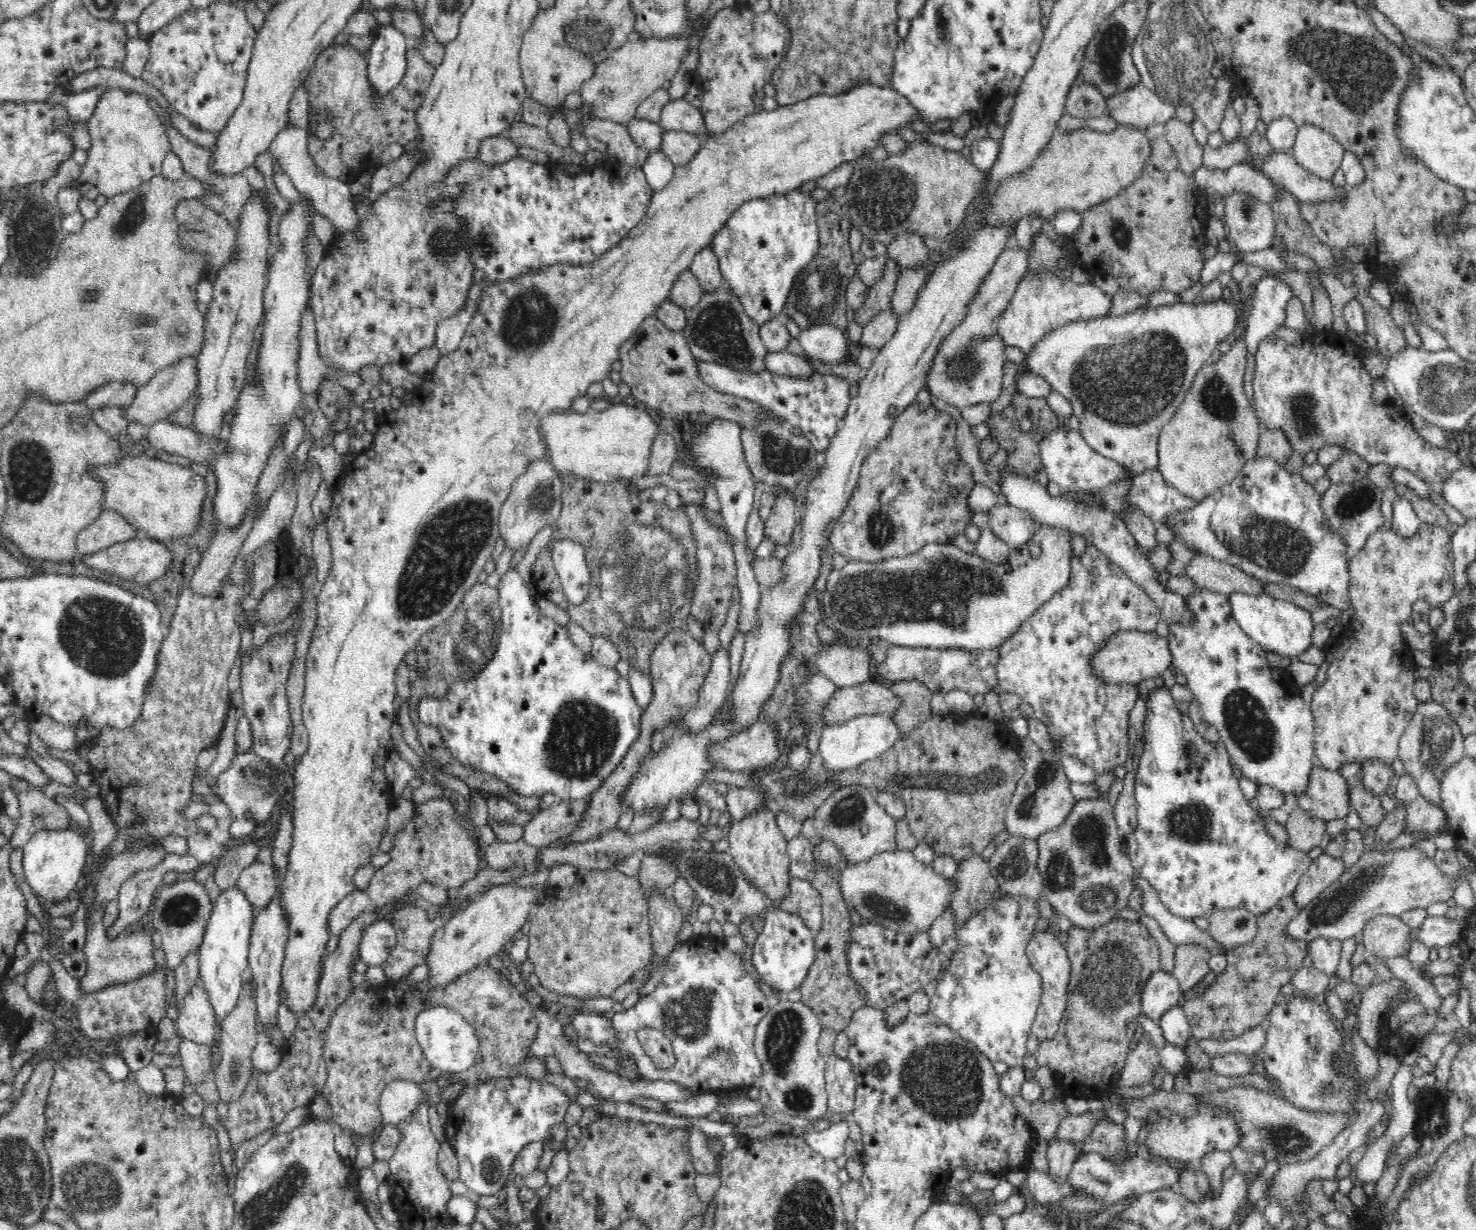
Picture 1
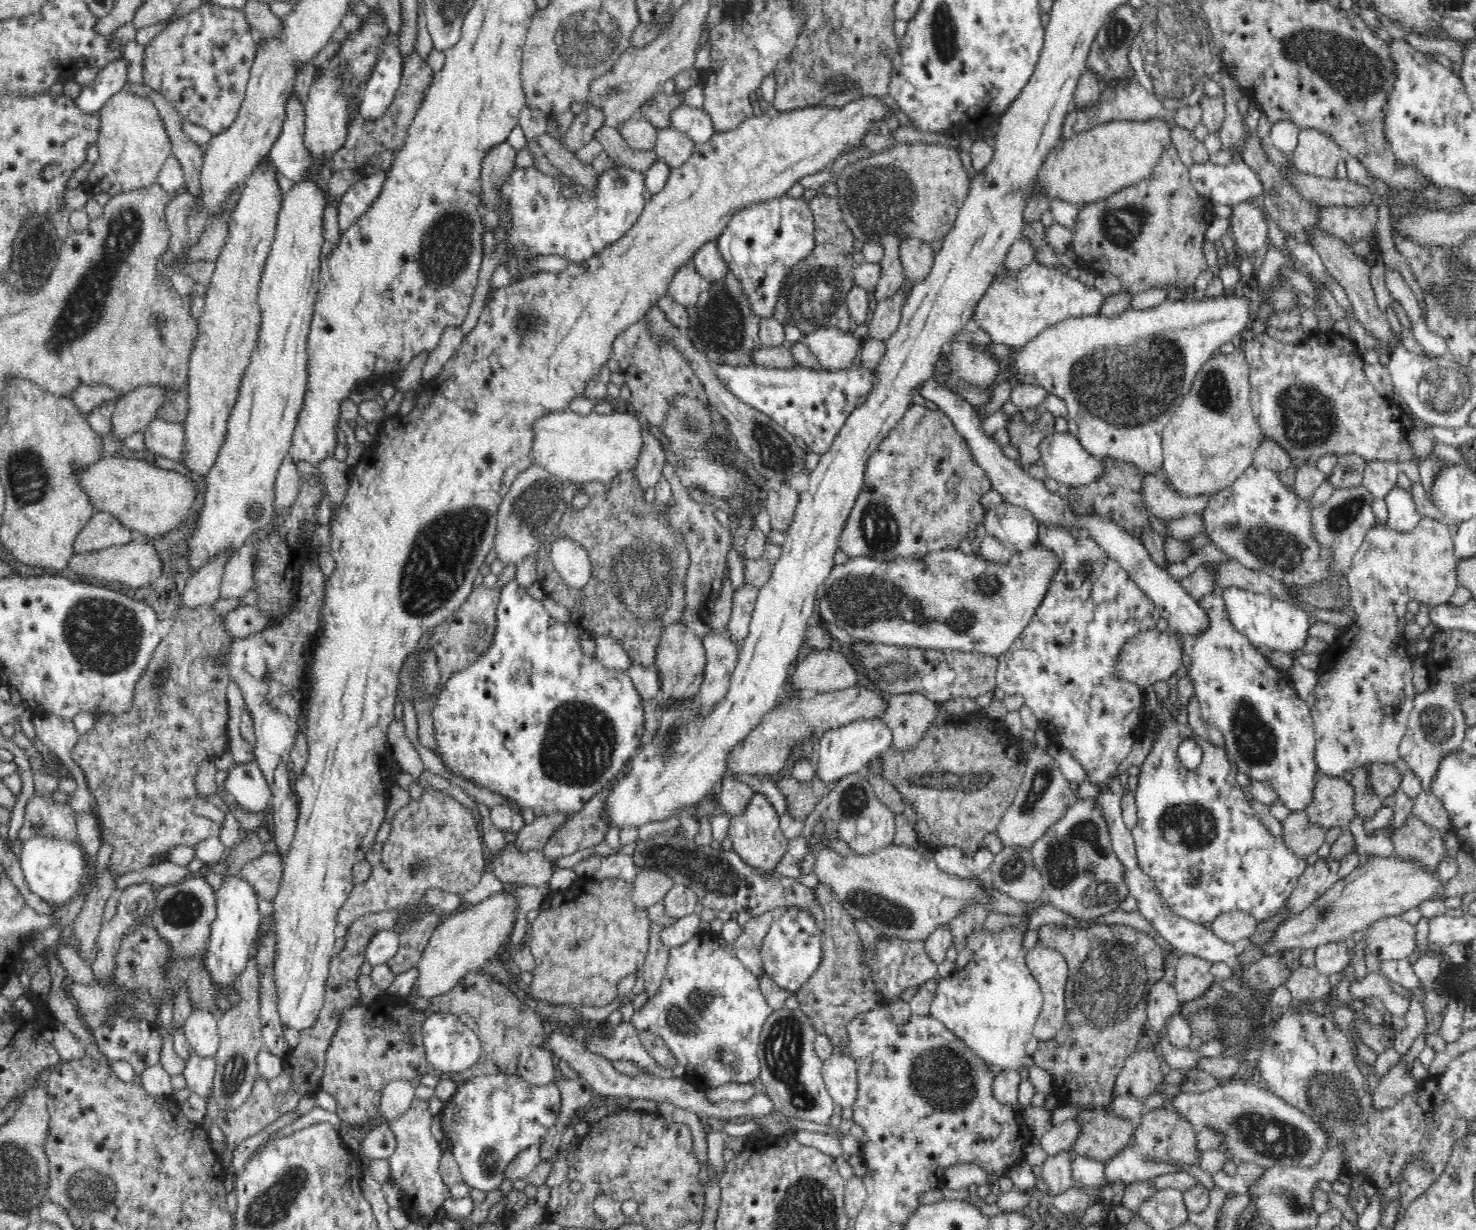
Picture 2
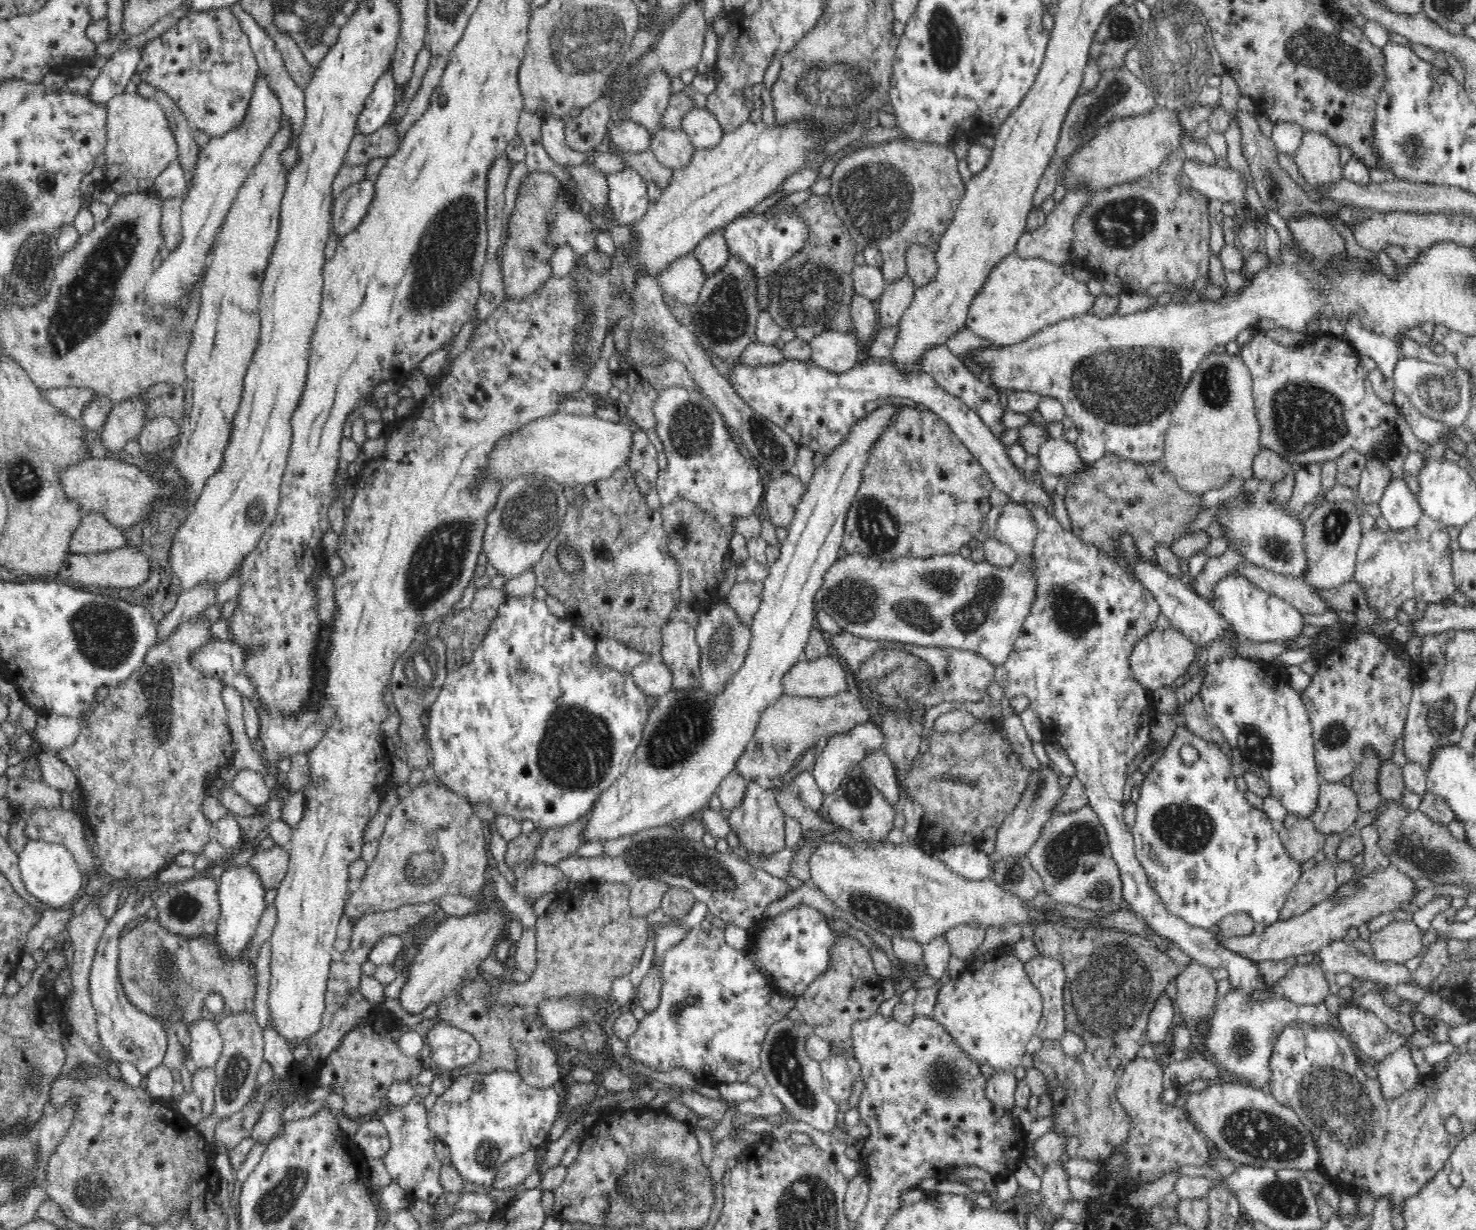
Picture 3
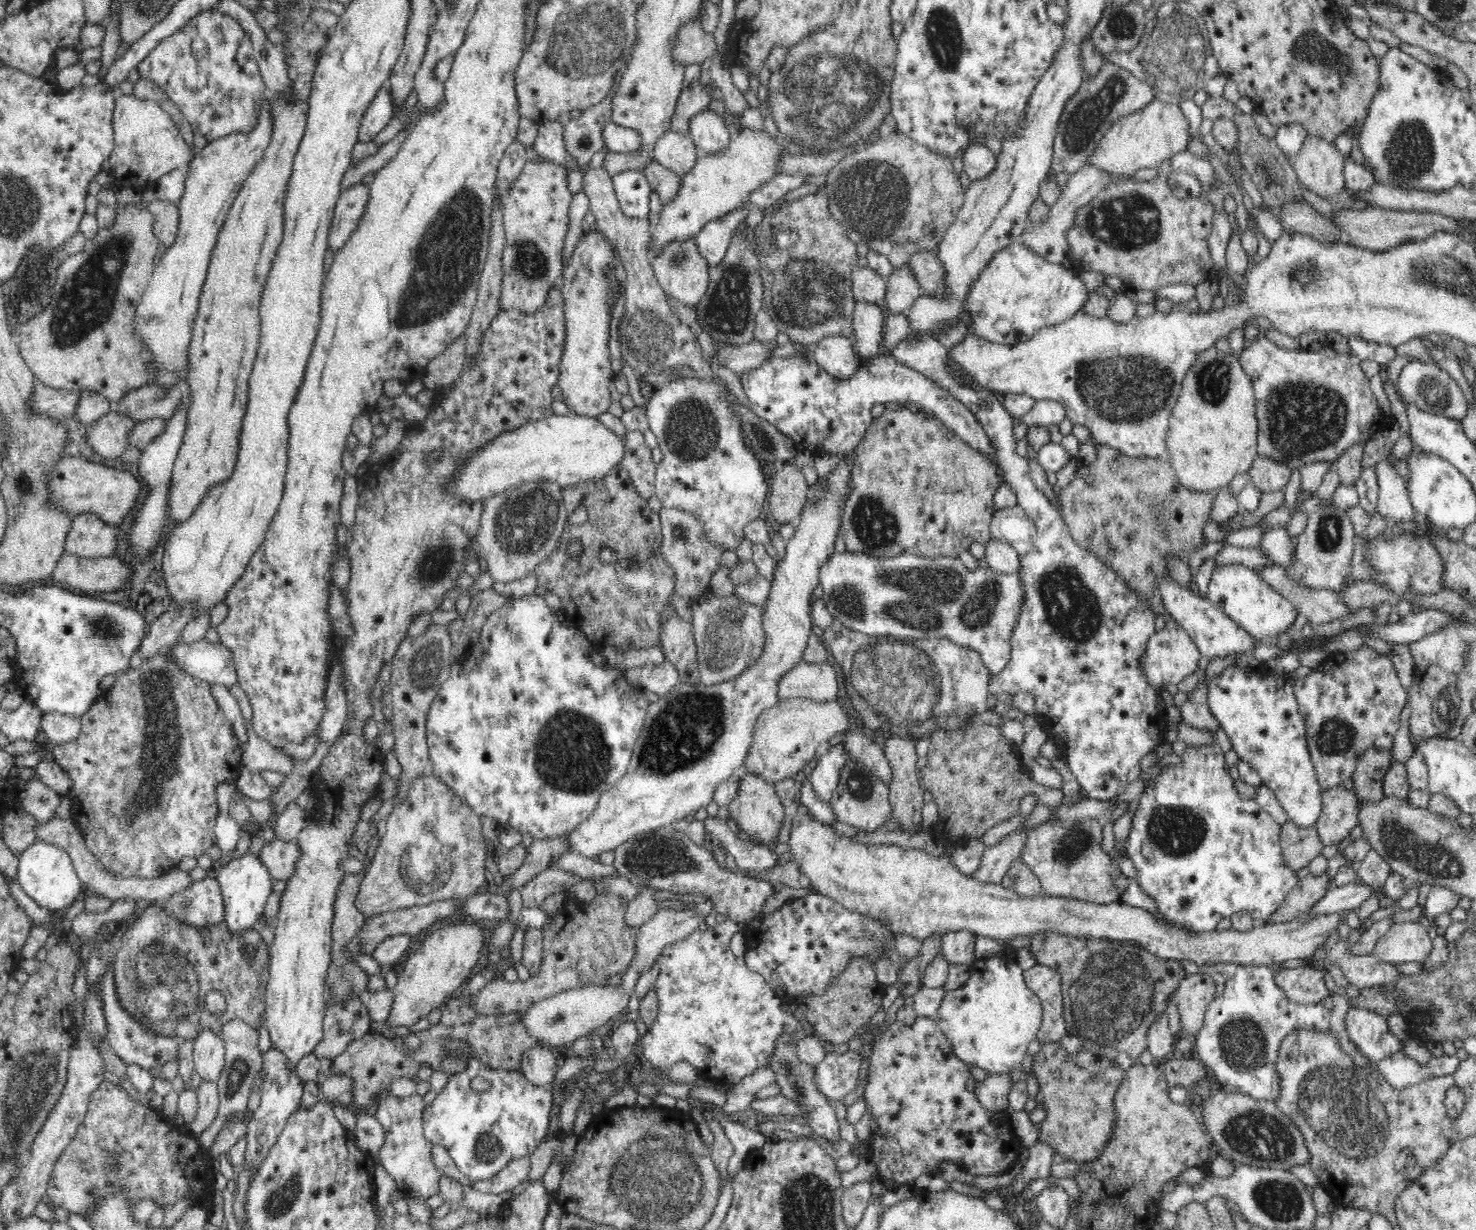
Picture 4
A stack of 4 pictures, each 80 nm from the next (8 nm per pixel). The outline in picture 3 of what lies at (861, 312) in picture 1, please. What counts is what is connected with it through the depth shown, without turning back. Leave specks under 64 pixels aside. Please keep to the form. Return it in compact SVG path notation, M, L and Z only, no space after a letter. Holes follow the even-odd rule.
M906 137L902 139L892 138L885 143L874 144L851 152L840 160L833 169L834 172L836 172L836 192L830 192L830 196L832 196L832 205L834 205L836 215L842 219L842 222L846 225L849 234L856 243L864 244L864 246L879 247L880 253L882 253L884 257L884 268L882 268L881 272L884 274L884 281L886 281L886 284L892 284L892 282L902 280L903 277L907 275L905 252L908 246L924 245L930 248L932 244L939 242L945 233L945 230L948 228L948 225L951 224L965 192L962 178L960 177L960 173L958 173L958 158L954 155L952 148L922 143L921 141L916 141L915 139L909 139Z

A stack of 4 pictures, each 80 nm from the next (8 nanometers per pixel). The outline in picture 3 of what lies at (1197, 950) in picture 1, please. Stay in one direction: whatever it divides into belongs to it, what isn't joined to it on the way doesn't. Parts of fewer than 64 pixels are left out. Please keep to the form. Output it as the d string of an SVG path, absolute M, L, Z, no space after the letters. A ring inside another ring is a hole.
M1193 961L1180 971L1175 980L1178 987L1176 1007L1180 1010L1178 1021L1189 1029L1209 1018L1217 1001L1217 982L1212 971Z

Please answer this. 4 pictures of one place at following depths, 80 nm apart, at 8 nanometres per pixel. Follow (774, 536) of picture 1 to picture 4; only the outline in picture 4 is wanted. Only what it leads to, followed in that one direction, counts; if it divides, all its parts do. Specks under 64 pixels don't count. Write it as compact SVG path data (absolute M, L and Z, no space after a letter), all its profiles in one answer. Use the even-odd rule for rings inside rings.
M786 460L770 480L767 510L780 523L792 523L800 517L810 490L804 474L793 460Z

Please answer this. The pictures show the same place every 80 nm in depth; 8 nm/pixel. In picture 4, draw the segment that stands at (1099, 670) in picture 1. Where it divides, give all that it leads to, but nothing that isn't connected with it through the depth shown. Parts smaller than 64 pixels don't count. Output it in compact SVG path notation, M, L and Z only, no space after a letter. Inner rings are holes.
M1176 625L1155 632L1148 639L1148 644L1145 646L1145 655L1141 659L1141 670L1145 673L1149 683L1156 688L1173 689L1187 676L1199 672L1203 668L1204 662L1197 644L1192 640L1188 631Z

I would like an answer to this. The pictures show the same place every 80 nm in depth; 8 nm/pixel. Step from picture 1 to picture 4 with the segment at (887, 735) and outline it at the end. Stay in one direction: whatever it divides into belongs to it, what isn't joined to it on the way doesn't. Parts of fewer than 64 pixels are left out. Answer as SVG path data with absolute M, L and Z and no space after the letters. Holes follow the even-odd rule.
M837 741L826 756L818 759L810 776L810 787L820 802L830 804L840 780L840 768L849 760L849 751Z

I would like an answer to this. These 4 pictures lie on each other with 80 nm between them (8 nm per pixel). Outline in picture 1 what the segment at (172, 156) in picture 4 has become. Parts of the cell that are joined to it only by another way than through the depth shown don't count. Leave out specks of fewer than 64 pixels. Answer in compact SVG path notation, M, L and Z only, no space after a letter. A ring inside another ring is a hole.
M110 86L100 98L89 121L92 148L90 148L88 162L82 168L80 178L74 180L74 188L77 192L93 201L100 195L110 198L112 195L131 191L140 183L149 181L154 175L161 174L163 160L171 151L171 145L165 133L158 107L144 94Z

